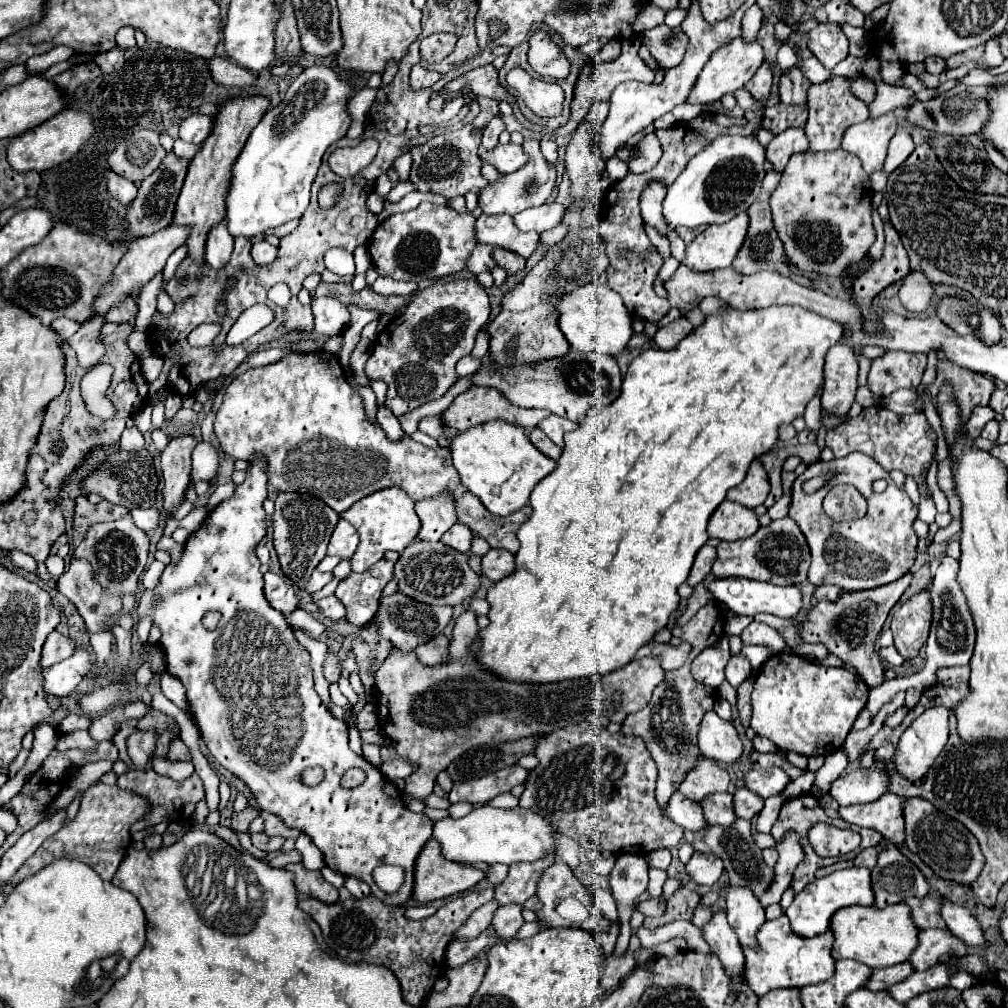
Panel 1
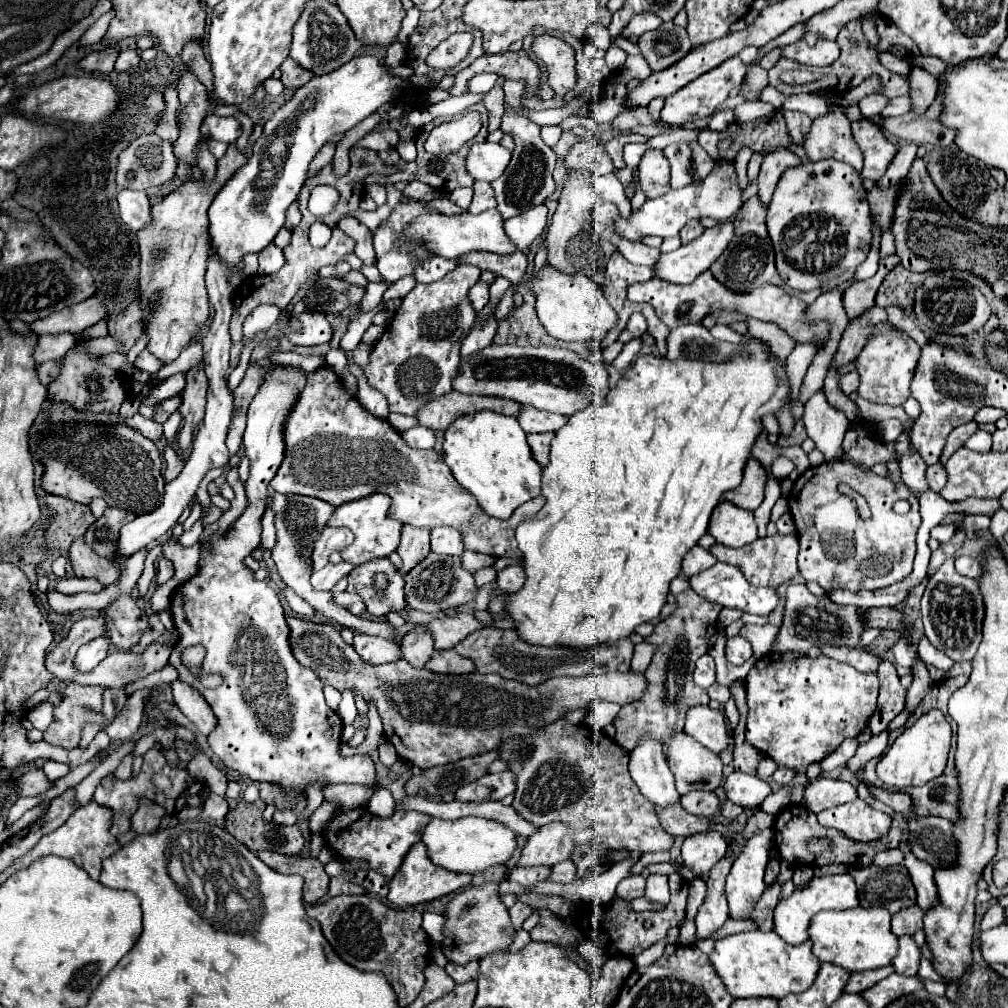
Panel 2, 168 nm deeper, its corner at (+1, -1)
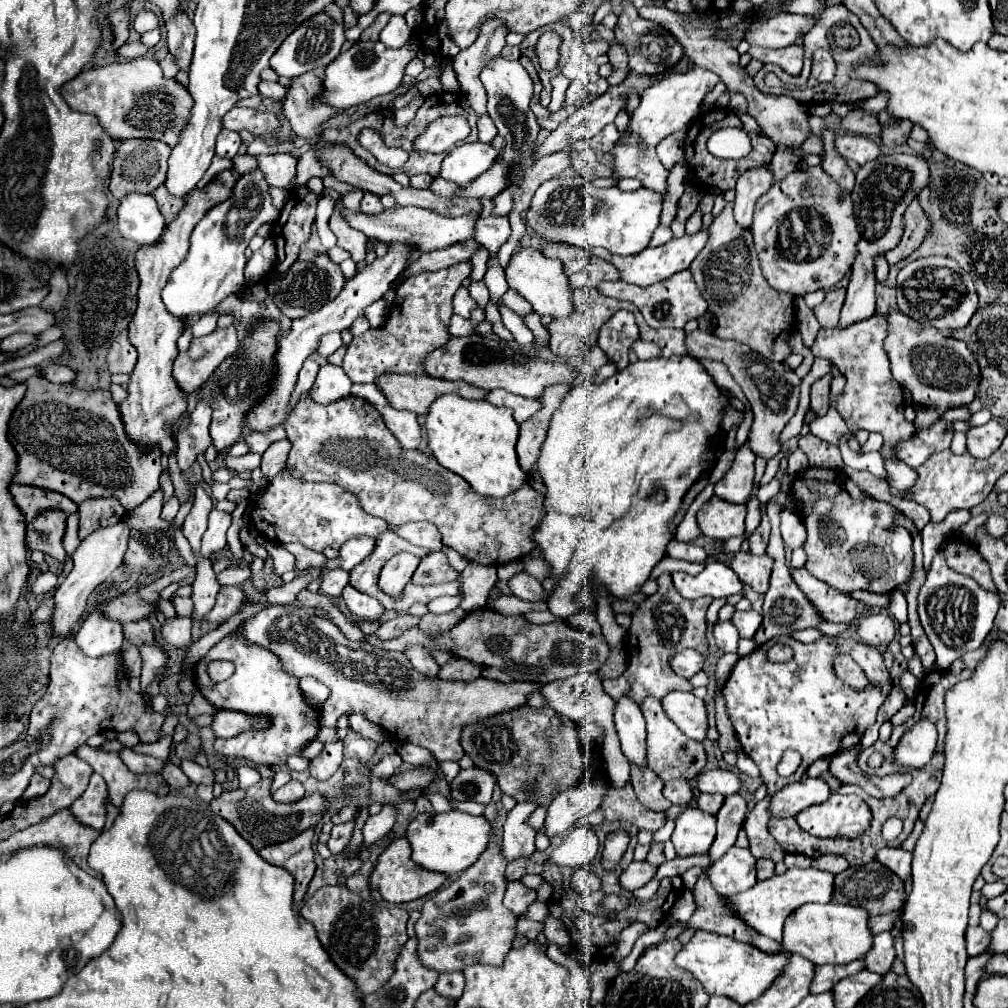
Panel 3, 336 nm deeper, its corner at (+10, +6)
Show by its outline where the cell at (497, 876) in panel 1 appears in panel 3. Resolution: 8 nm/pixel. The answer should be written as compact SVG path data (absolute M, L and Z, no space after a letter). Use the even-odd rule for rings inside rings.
M543 805L542 807L538 807L528 818L527 824L529 824L532 828L539 831L544 823L547 809L548 805Z

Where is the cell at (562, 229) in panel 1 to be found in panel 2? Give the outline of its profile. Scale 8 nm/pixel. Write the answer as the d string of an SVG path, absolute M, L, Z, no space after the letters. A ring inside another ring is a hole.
M545 244L539 248L535 256L535 268L527 286L535 296L539 322L553 338L559 338L565 342L575 342L575 340L587 342L591 338L601 340L617 320L617 314L607 304L601 286L597 286L593 280L589 280L583 274L565 274L547 264Z

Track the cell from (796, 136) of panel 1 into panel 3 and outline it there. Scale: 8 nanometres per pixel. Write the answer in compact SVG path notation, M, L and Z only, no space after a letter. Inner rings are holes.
M760 165L748 169L736 183L736 201L734 201L734 217L742 227L752 225L754 205L760 195L764 195L772 185L770 165Z

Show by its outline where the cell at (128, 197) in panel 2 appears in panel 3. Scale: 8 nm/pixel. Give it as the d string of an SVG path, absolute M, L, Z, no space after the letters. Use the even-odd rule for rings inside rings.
M128 193L118 205L118 229L122 237L138 245L152 245L164 231L164 217L150 195Z

